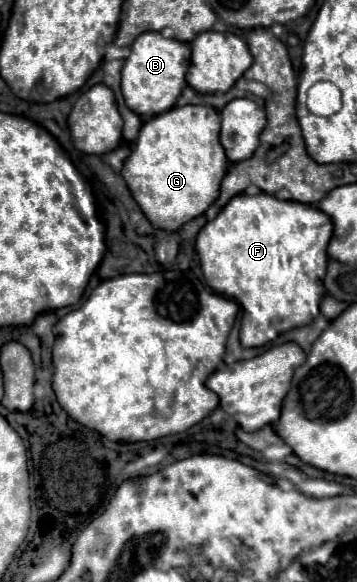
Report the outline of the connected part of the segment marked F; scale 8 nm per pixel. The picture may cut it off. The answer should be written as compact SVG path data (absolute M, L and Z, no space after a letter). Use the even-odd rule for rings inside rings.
M269 193L235 195L223 207L223 211L199 231L195 249L207 285L213 291L237 301L245 314L243 322L246 324L242 324L240 330L243 347L263 347L274 341L279 333L307 325L319 315L323 277L327 267L325 249L327 241L331 239L331 233L331 219L323 211L295 201L281 201Z

